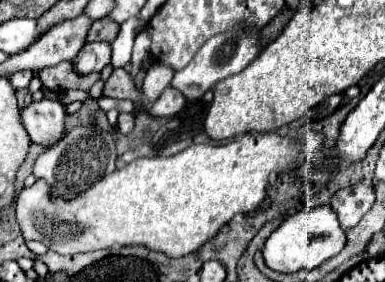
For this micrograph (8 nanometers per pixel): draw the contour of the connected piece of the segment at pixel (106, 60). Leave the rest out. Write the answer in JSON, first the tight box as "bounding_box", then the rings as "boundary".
{"bounding_box":[74,42,112,74],"boundary":[[[88,42],[80,50],[80,56],[74,62],[80,74],[90,74],[90,72],[102,72],[102,68],[110,64],[110,58],[112,58],[112,44]]]}

